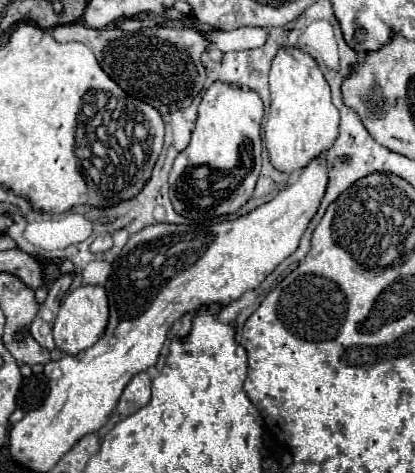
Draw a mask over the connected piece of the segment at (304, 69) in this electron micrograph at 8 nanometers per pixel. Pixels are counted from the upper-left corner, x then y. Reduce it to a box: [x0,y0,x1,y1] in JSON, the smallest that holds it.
[263,46,339,174]

